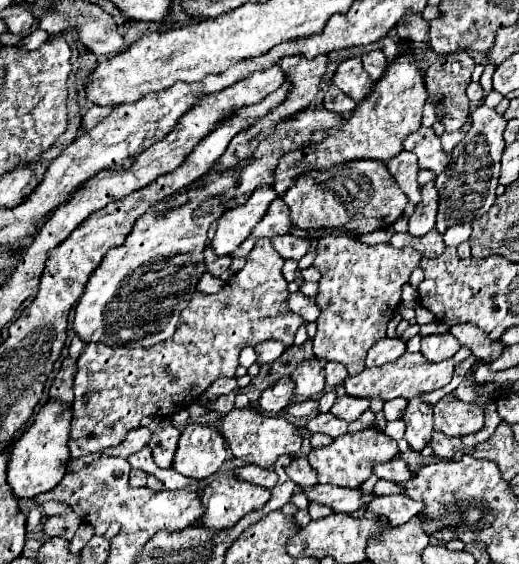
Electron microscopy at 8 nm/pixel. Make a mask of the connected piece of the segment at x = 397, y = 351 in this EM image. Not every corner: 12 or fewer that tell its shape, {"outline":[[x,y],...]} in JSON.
{"outline":[[400,338],[376,342],[366,356],[366,368],[398,360],[406,352]]}

